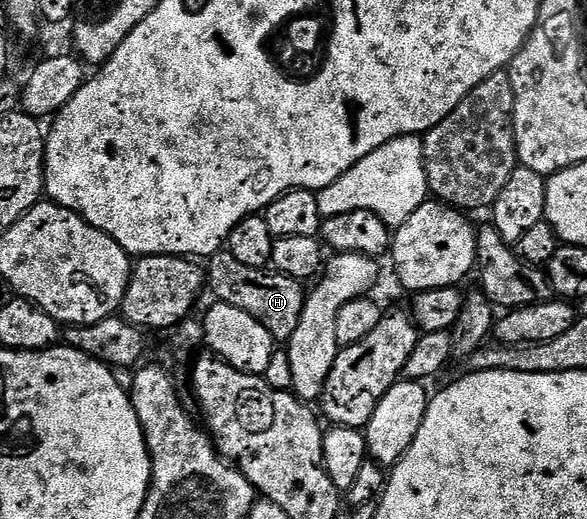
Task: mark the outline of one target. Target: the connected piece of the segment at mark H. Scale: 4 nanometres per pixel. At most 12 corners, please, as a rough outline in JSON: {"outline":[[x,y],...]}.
{"outline":[[227,251],[207,258],[206,289],[287,343],[306,289]]}

